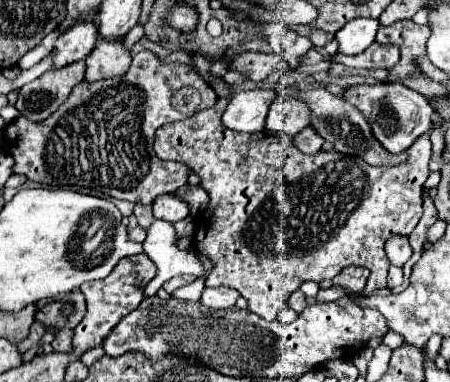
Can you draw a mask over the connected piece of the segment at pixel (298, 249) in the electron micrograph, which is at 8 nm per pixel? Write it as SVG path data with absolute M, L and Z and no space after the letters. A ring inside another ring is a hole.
M219 98L215 102L215 106L201 110L197 114L193 114L191 118L179 120L179 122L171 122L161 126L155 132L155 144L153 150L157 154L157 158L161 160L179 160L183 164L187 164L199 178L201 178L201 188L209 194L209 204L207 208L195 218L197 224L197 232L195 232L195 250L199 250L201 256L209 258L213 262L211 274L207 278L207 286L229 286L235 288L247 302L249 302L249 310L253 310L253 314L265 318L265 320L275 320L277 312L287 308L287 298L293 290L297 290L303 282L313 280L313 282L321 282L325 279L333 279L341 270L347 266L361 266L367 268L369 274L369 282L367 282L367 292L373 292L375 288L385 288L385 278L387 278L387 270L389 270L389 260L385 256L385 242L395 236L409 236L411 230L417 226L419 218L421 218L421 204L423 204L423 182L429 176L429 160L431 160L431 140L429 134L425 132L421 138L417 138L417 142L413 142L413 146L409 146L407 150L407 160L403 164L397 166L369 166L367 162L363 162L361 158L353 158L353 156L345 156L345 154L337 154L335 150L331 152L317 152L313 156L305 156L301 154L289 136L285 134L275 134L275 132L255 132L255 134L241 134L241 132L231 132L229 128L221 126L221 110L225 110L225 102L227 98ZM307 218L321 218L321 228L315 224L311 224L311 220Z

